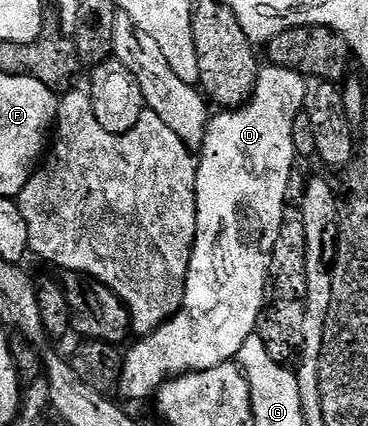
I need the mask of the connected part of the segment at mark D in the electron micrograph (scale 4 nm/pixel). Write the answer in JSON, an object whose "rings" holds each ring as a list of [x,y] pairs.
{"rings":[[[263,66],[259,69],[259,77],[255,80],[255,91],[252,92],[250,100],[241,108],[234,110],[219,110],[208,119],[207,129],[203,135],[203,143],[197,152],[197,163],[195,165],[195,202],[197,204],[197,234],[193,242],[193,250],[189,258],[189,266],[187,267],[187,277],[185,278],[185,288],[183,290],[183,302],[178,312],[166,320],[160,328],[155,329],[150,336],[136,339],[135,345],[123,356],[123,368],[119,372],[119,383],[117,392],[120,392],[127,400],[143,400],[154,397],[156,391],[169,379],[183,375],[184,372],[200,372],[201,370],[209,370],[216,368],[222,364],[234,361],[241,346],[245,340],[257,332],[260,319],[263,315],[265,301],[267,298],[267,265],[268,257],[255,256],[255,252],[247,252],[247,248],[243,239],[241,239],[241,218],[235,214],[235,204],[239,204],[239,200],[243,200],[243,196],[247,196],[247,200],[260,200],[268,209],[275,208],[283,200],[283,192],[287,192],[291,188],[291,171],[295,168],[297,157],[295,147],[293,146],[293,126],[295,120],[303,111],[303,103],[305,102],[305,90],[307,89],[307,80],[300,72],[294,72],[288,68],[276,68],[274,66]]]}

